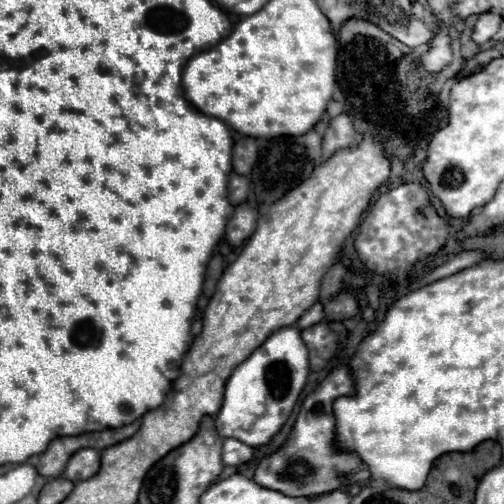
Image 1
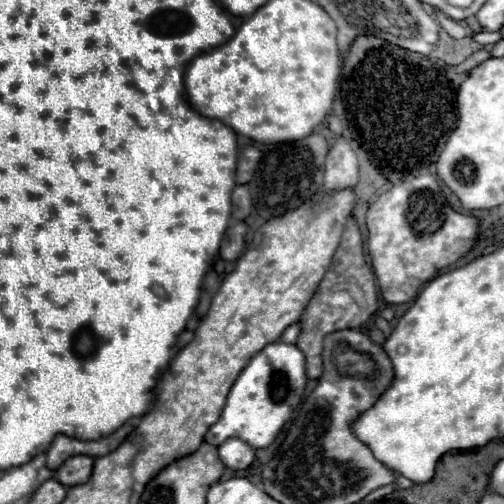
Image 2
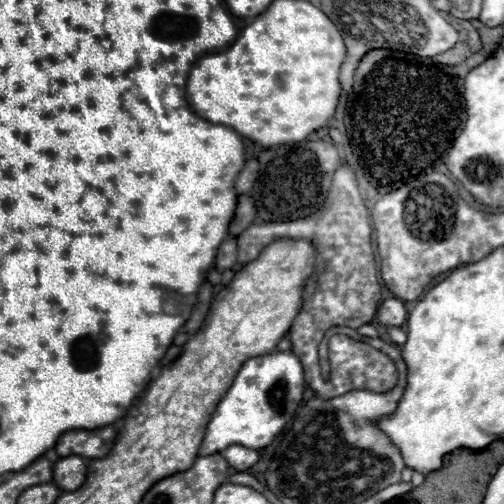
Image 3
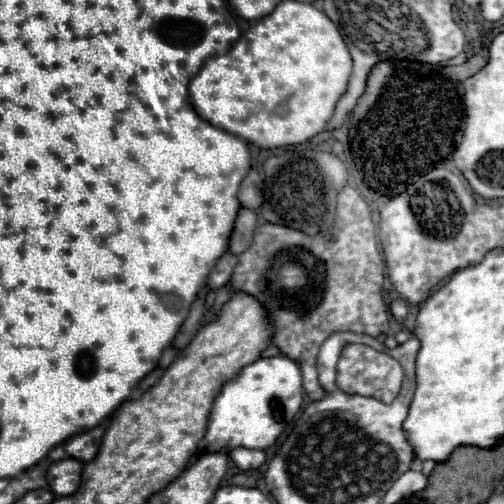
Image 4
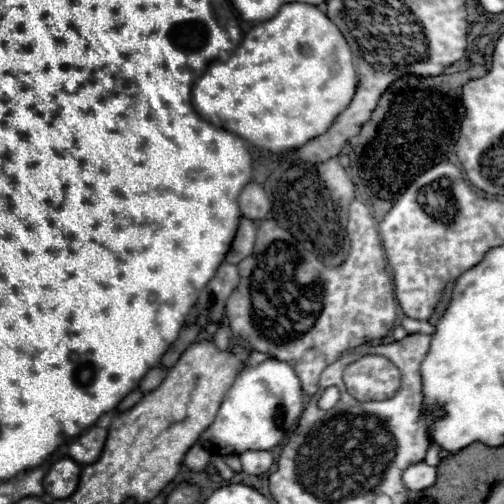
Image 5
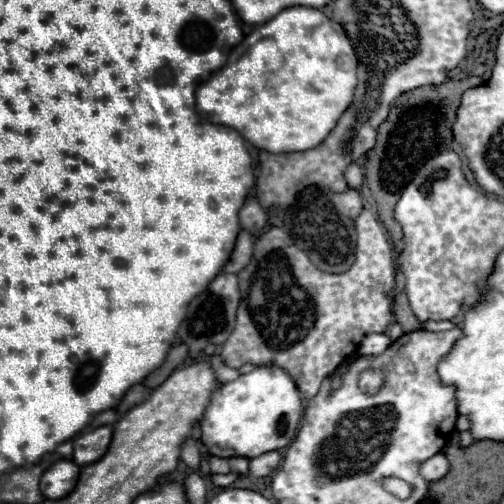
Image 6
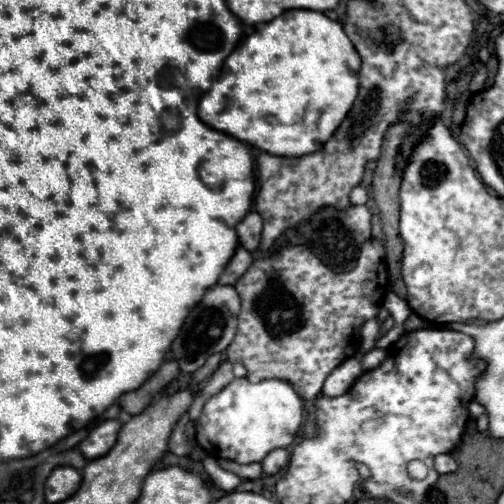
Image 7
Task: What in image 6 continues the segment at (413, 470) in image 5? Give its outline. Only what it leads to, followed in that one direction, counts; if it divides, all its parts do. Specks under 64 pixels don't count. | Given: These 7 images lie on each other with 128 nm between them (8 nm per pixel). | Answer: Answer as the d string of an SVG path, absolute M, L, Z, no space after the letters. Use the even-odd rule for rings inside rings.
M436 454L432 458L428 458L422 466L420 466L420 476L430 484L440 480L444 474L448 472L448 460L444 454Z

